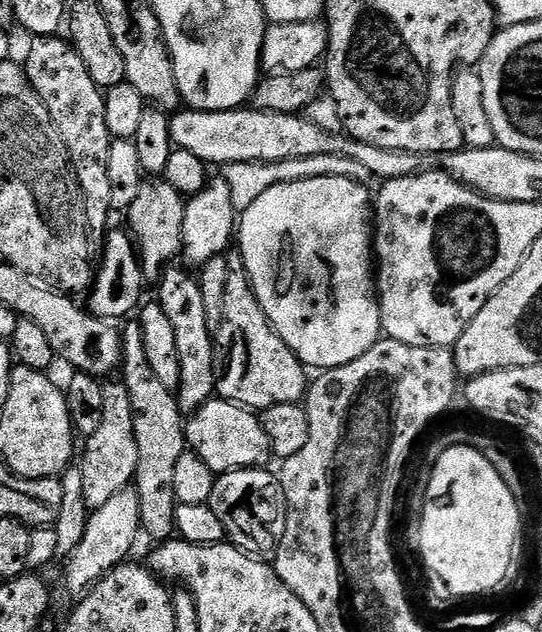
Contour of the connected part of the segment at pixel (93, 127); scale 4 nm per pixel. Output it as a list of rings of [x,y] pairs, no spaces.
[[[59,35],[34,38],[25,60],[25,72],[29,83],[45,103],[61,139],[67,144],[75,178],[83,192],[87,228],[92,238],[99,239],[108,228],[107,220],[113,216],[109,203],[109,147],[113,138],[109,123],[105,123],[105,93],[93,83],[93,79],[89,79],[89,71],[85,71],[85,63],[81,63],[75,46],[70,40],[63,38],[62,41],[61,38]]]

